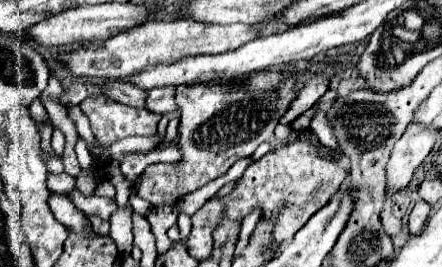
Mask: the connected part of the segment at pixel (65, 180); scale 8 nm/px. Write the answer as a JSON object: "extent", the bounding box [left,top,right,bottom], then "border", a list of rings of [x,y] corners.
{"extent":[47,173,77,194],"border":[[[66,173],[55,176],[48,174],[47,188],[59,194],[68,194],[76,188],[77,179]]]}

